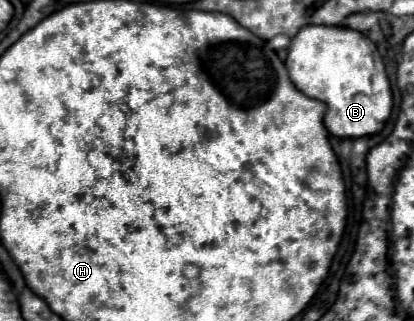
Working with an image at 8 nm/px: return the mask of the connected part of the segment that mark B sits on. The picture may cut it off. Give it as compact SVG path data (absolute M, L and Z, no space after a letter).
M303 26L291 40L285 60L291 82L309 98L321 100L327 110L323 124L337 138L361 138L383 130L393 94L377 46L357 30L343 26Z

